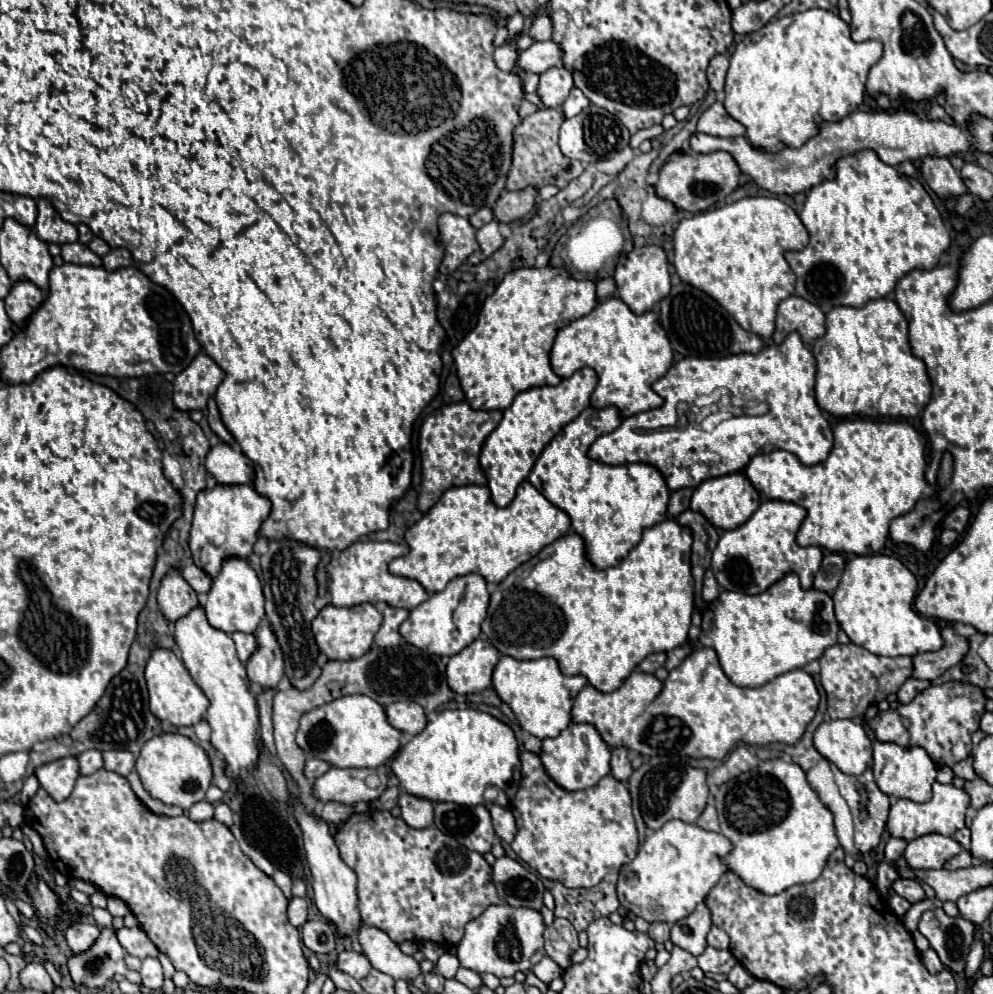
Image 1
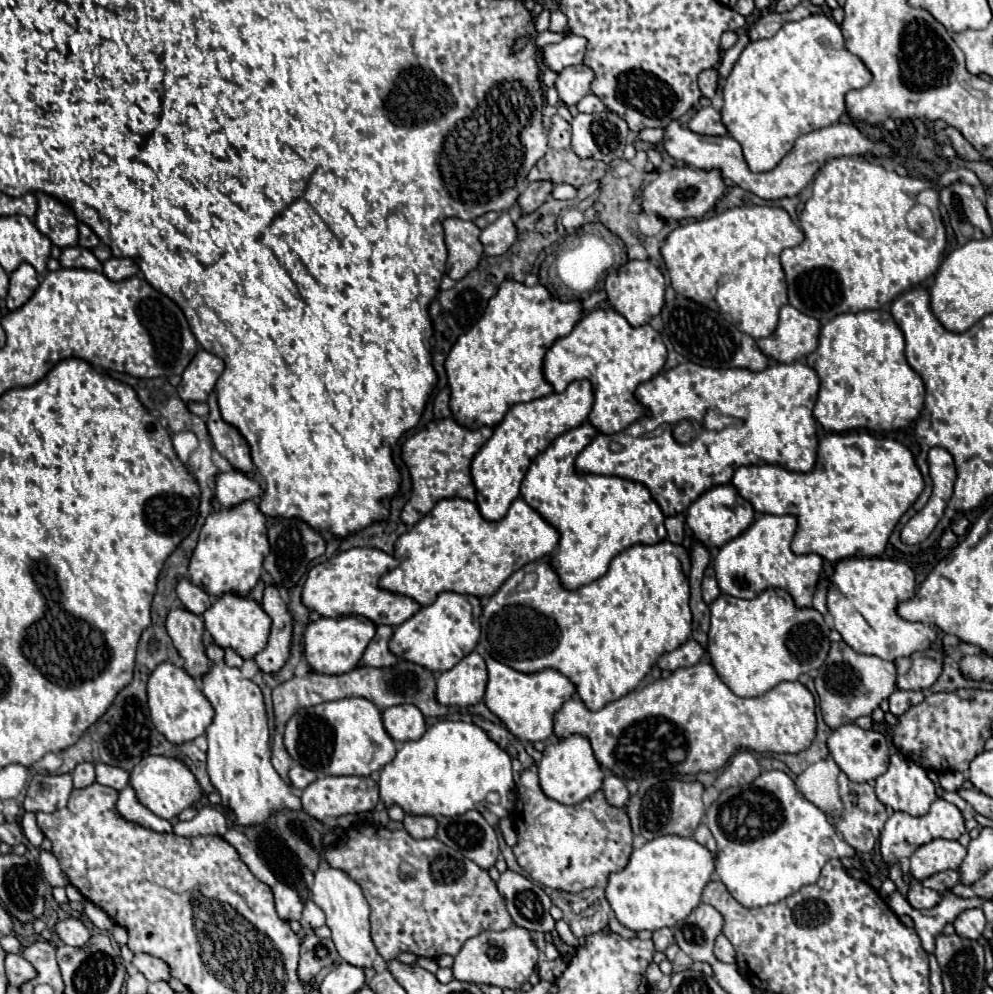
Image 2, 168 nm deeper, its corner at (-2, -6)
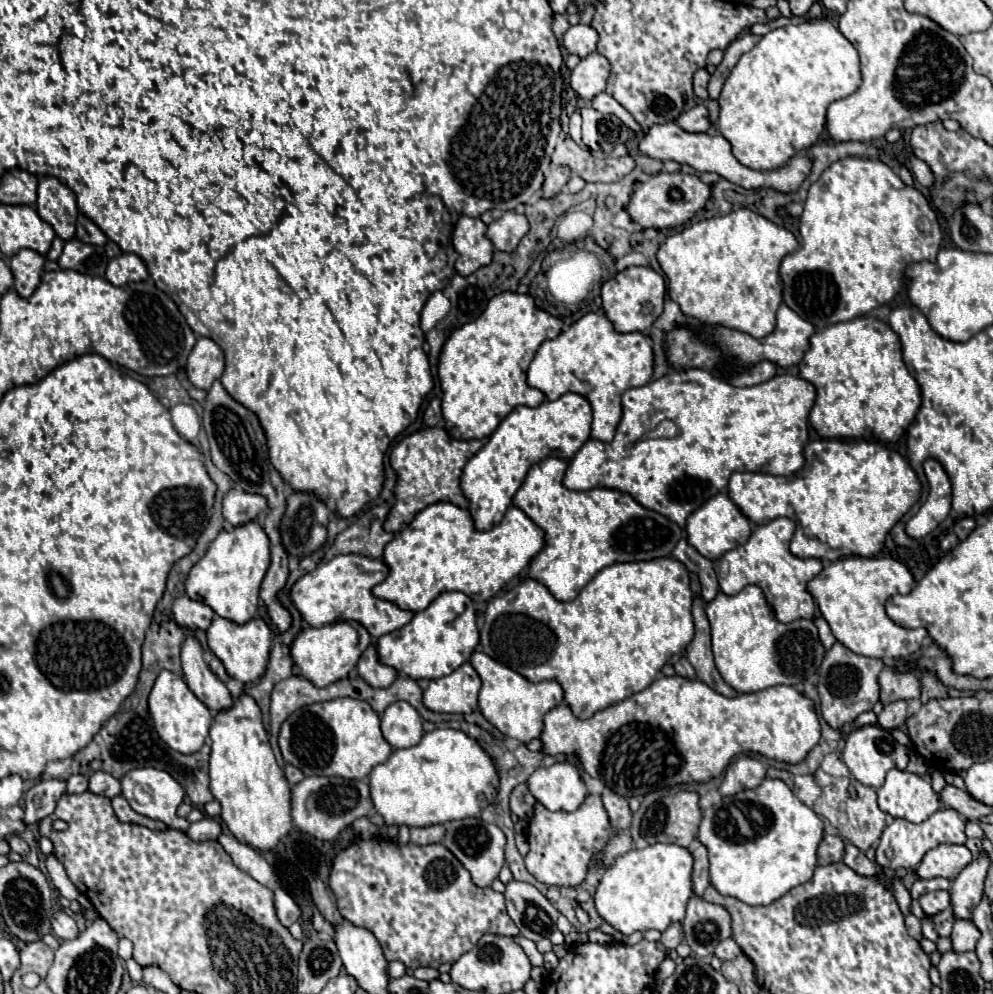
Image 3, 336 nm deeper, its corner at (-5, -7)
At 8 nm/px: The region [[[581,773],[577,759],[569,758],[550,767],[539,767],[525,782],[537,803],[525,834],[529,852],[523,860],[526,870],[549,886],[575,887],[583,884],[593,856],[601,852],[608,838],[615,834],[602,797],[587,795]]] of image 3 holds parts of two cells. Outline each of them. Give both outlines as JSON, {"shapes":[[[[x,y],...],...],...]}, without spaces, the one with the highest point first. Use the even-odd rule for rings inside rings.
{"shapes":[[[[577,759],[557,761],[550,767],[541,766],[525,783],[537,803],[552,812],[573,812],[581,806],[587,789]]],[[[587,795],[581,806],[573,812],[552,812],[536,803],[534,815],[525,834],[529,852],[523,856],[526,870],[539,882],[549,886],[575,887],[583,884],[593,856],[601,852],[615,829],[610,824],[602,797]]]]}

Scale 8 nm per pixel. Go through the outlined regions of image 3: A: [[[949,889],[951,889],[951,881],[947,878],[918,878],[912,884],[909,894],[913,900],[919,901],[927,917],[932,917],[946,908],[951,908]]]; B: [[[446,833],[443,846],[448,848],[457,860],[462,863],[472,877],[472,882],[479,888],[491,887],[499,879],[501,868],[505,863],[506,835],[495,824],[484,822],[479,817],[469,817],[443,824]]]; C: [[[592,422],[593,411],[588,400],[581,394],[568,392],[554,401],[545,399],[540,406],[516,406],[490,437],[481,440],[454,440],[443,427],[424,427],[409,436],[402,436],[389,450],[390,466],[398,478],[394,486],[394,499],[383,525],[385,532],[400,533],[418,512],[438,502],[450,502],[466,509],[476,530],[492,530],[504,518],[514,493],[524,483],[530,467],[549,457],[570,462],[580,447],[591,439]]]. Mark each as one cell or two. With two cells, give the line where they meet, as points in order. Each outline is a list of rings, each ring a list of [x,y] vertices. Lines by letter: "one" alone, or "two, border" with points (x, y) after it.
A: two, border (947, 890), (941, 888), (925, 892), (919, 900)
B: one
C: two, border (489, 437), (483, 446), (463, 466), (459, 477), (459, 487), (467, 499), (467, 508)

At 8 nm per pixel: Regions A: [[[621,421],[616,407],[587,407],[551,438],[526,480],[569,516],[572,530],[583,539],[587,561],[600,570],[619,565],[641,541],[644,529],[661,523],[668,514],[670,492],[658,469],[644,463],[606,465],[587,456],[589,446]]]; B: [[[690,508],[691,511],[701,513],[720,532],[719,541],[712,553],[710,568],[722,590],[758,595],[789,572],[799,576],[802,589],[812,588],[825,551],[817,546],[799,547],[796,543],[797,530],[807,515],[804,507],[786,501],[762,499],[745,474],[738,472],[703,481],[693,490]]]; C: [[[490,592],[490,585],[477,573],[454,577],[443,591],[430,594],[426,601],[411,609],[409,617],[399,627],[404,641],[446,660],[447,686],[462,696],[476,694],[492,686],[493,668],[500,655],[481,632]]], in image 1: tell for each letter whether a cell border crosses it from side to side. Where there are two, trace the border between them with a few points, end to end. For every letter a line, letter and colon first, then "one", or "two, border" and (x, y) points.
A: one
B: two, border (762, 499), (745, 522), (720, 532)
C: two, border (481, 635), (463, 648), (445, 659)

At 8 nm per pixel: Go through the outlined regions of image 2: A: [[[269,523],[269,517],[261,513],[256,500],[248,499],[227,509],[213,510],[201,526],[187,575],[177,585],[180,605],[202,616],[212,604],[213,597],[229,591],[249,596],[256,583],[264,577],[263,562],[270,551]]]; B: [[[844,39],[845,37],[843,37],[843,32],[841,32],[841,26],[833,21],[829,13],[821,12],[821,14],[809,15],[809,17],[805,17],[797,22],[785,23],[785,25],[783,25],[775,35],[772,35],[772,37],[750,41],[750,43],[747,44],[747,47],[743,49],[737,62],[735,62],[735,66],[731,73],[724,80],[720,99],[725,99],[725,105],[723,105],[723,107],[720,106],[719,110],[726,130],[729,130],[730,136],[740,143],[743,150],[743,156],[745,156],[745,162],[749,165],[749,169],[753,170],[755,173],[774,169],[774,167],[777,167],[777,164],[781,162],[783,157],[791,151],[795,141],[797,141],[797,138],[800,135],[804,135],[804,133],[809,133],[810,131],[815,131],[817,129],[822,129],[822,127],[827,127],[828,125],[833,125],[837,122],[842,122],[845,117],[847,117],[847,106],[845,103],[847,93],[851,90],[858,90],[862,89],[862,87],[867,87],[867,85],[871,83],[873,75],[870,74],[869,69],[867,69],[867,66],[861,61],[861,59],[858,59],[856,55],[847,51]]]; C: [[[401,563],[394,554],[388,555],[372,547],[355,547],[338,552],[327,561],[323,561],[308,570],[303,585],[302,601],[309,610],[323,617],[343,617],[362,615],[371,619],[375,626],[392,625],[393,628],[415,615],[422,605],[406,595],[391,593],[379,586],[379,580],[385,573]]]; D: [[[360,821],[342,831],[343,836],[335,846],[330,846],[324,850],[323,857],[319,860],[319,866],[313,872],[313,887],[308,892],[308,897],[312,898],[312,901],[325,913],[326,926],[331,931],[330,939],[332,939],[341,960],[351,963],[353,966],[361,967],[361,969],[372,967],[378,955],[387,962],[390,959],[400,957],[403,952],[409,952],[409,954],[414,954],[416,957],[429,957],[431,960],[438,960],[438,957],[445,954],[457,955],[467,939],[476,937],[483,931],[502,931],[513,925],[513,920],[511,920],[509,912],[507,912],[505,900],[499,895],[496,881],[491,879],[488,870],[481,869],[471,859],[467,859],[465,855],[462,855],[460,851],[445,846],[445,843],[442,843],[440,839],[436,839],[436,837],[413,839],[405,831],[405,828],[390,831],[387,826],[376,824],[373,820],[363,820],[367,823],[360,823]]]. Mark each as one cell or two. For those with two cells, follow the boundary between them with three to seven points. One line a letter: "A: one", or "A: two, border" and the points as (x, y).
A: two, border (186, 576), (200, 586), (213, 596)
B: one
C: one
D: two, border (322, 857), (334, 867), (342, 869), (361, 889), (369, 908), (370, 939), (378, 954)

